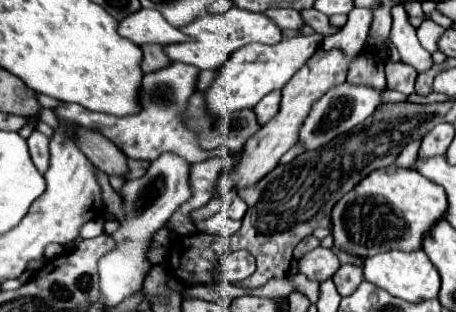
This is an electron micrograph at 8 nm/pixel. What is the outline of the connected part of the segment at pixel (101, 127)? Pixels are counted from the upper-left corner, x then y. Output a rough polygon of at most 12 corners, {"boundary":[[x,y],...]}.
{"boundary":[[198,69],[148,73],[140,113],[114,117],[62,103],[54,113],[104,133],[130,159],[174,151],[190,164],[198,147],[182,123]]}

